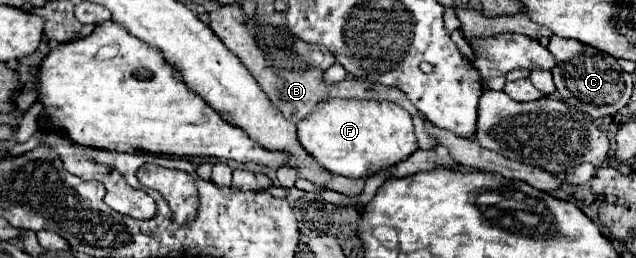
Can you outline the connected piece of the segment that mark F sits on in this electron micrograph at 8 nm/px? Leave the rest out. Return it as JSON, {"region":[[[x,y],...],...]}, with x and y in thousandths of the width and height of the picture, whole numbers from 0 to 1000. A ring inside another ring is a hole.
{"region":[[[536,380],[514,388],[511,403],[492,419],[492,434],[480,450],[473,481],[467,481],[467,535],[505,651],[542,690],[580,690],[599,651],[640,620],[659,574],[656,535],[649,519],[646,442],[618,395],[593,395],[593,388],[536,388]]]}

